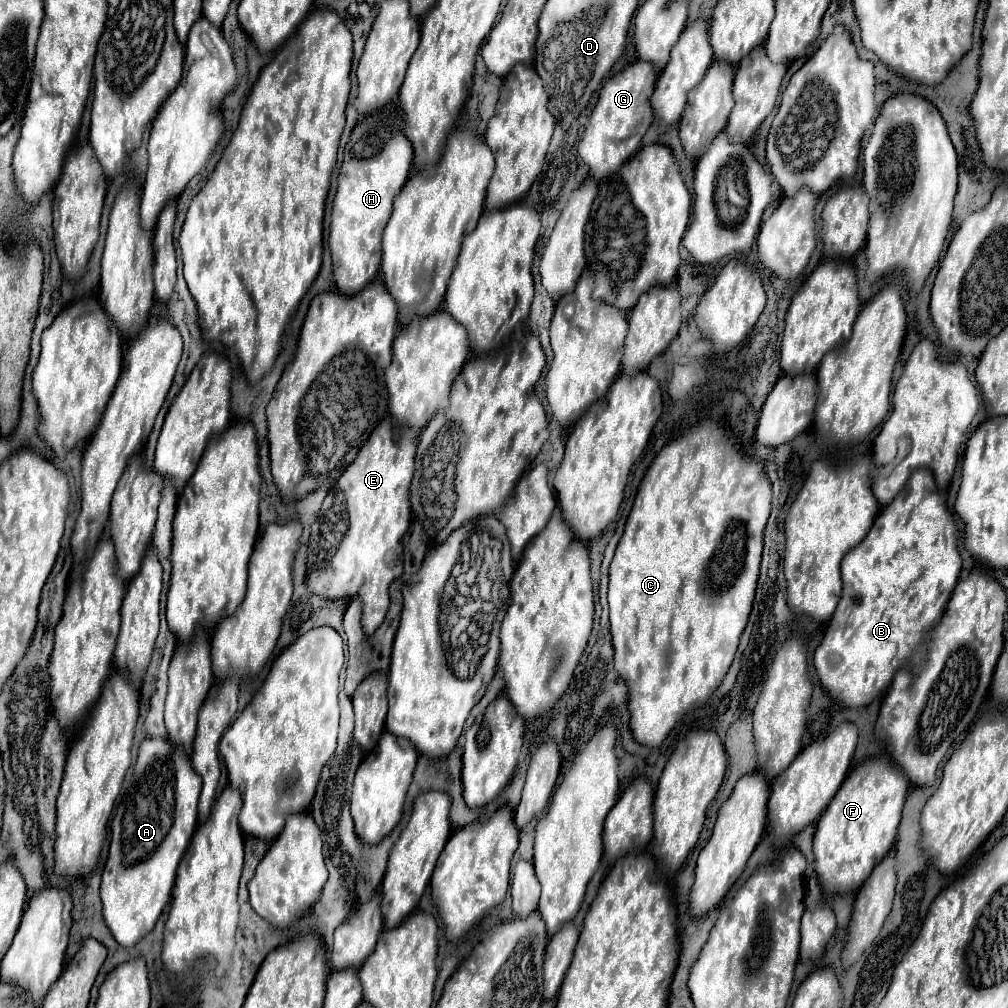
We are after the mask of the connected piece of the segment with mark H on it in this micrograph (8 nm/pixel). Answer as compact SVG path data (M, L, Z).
M395 134L395 138L383 142L383 150L375 150L371 158L351 158L351 154L345 154L347 162L341 164L329 232L333 274L341 294L357 294L379 270L383 230L393 212L393 200L407 182L413 164L413 148L407 146L407 142L403 134Z

